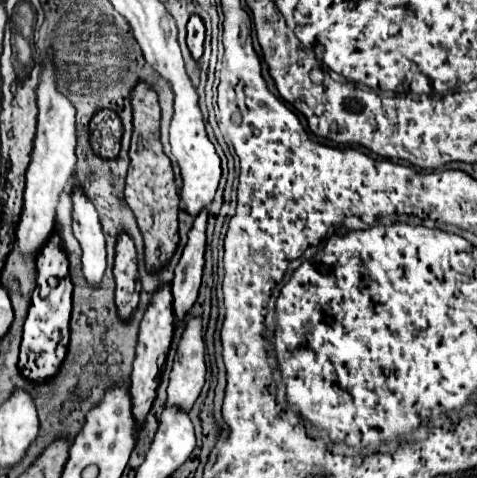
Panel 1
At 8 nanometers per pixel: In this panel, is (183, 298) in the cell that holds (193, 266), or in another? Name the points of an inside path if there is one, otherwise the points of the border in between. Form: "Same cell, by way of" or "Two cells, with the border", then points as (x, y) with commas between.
Same cell, by way of (190, 282)

